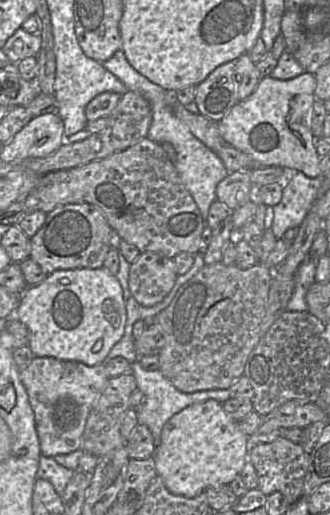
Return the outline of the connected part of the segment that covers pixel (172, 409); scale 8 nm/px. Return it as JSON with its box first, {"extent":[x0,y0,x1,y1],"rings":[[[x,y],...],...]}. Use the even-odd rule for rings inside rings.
{"extent":[130,361,231,447],"rings":[[[138,361],[132,363],[130,373],[132,373],[135,377],[137,389],[143,393],[143,401],[141,407],[137,411],[138,424],[145,425],[149,428],[156,447],[160,443],[162,429],[166,422],[184,408],[193,404],[201,403],[208,399],[214,399],[219,403],[223,403],[231,398],[228,389],[203,390],[193,393],[183,393],[176,389],[163,376],[160,370],[145,370]]]}

